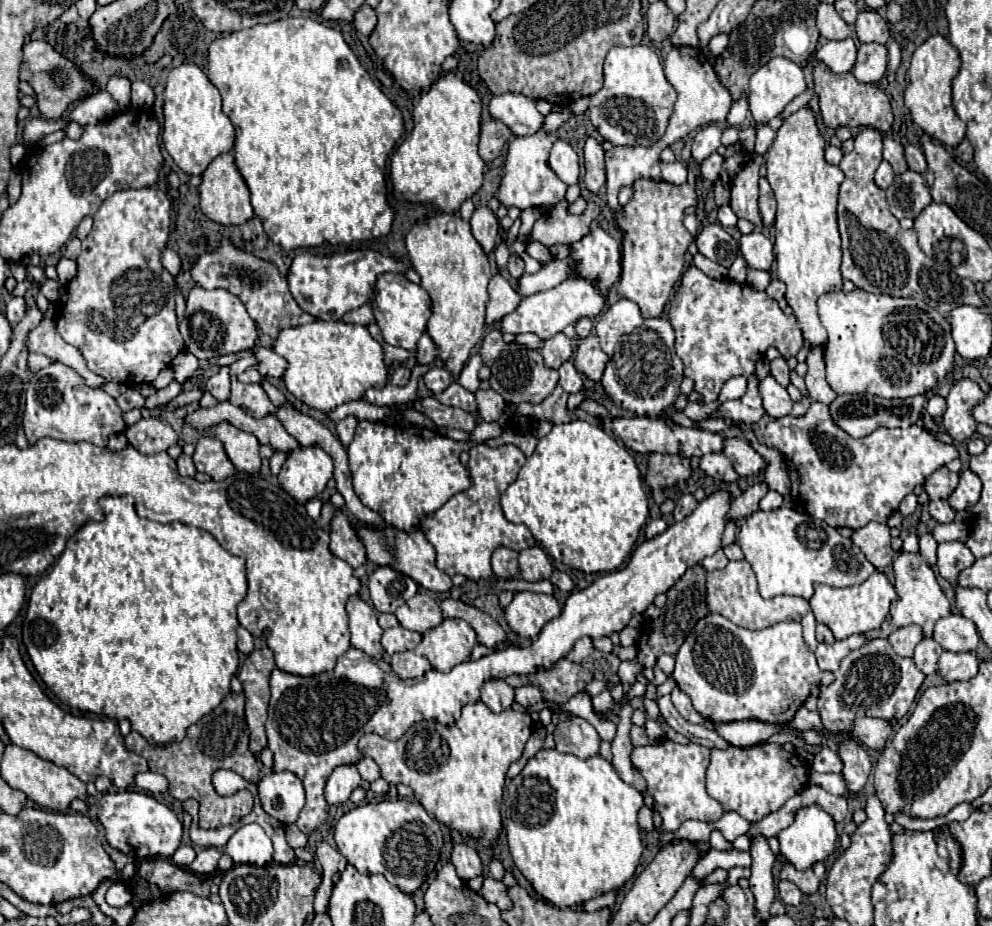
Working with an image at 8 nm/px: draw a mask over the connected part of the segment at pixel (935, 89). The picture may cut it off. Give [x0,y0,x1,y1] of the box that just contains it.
[905,35,965,147]

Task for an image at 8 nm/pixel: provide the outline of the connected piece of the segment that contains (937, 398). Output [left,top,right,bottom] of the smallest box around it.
[927,395,947,419]

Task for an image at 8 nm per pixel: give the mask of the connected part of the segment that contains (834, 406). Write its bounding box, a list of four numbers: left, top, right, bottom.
[829,395,925,439]

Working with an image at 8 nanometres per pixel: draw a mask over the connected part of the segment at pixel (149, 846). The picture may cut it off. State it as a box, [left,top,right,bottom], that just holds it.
[97,791,183,859]

